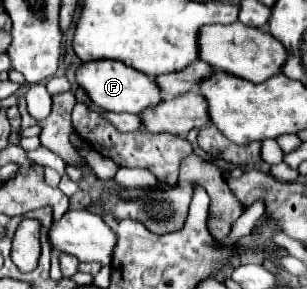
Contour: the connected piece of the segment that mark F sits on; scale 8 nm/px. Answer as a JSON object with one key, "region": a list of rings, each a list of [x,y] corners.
{"region":[[[97,60],[97,62],[85,62],[77,68],[75,72],[77,84],[87,92],[91,102],[107,112],[131,112],[139,114],[149,106],[155,106],[161,100],[159,88],[155,84],[153,76],[141,74],[123,62],[113,62],[113,60]]]}

